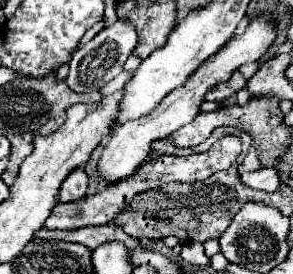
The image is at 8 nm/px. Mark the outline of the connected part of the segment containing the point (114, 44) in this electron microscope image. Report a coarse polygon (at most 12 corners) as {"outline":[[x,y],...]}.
{"outline":[[118,18],[72,54],[72,92],[100,92],[138,44]]}

